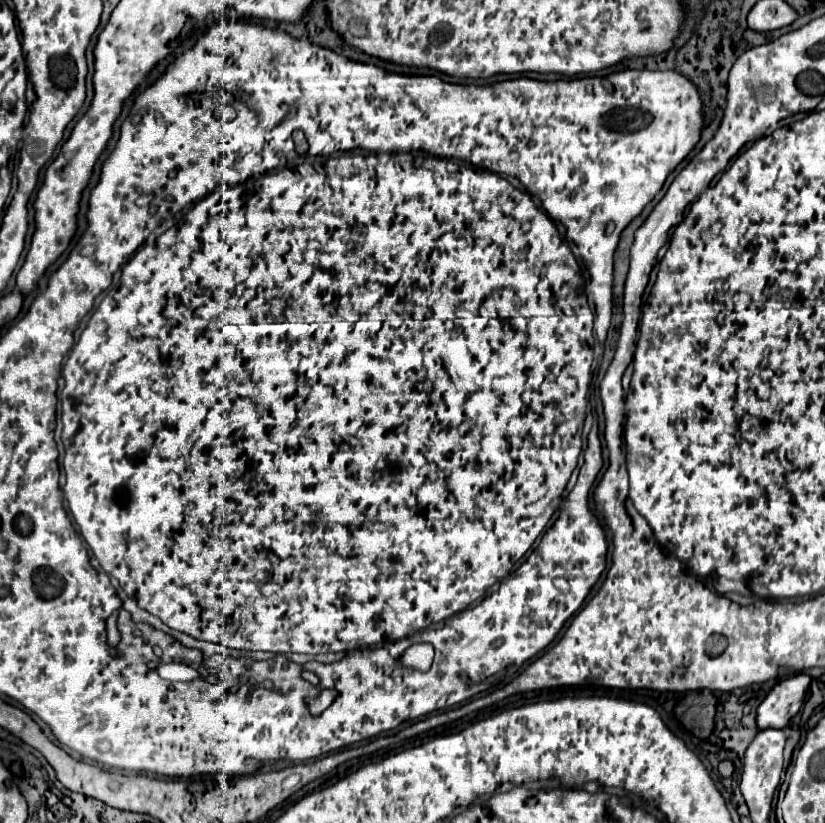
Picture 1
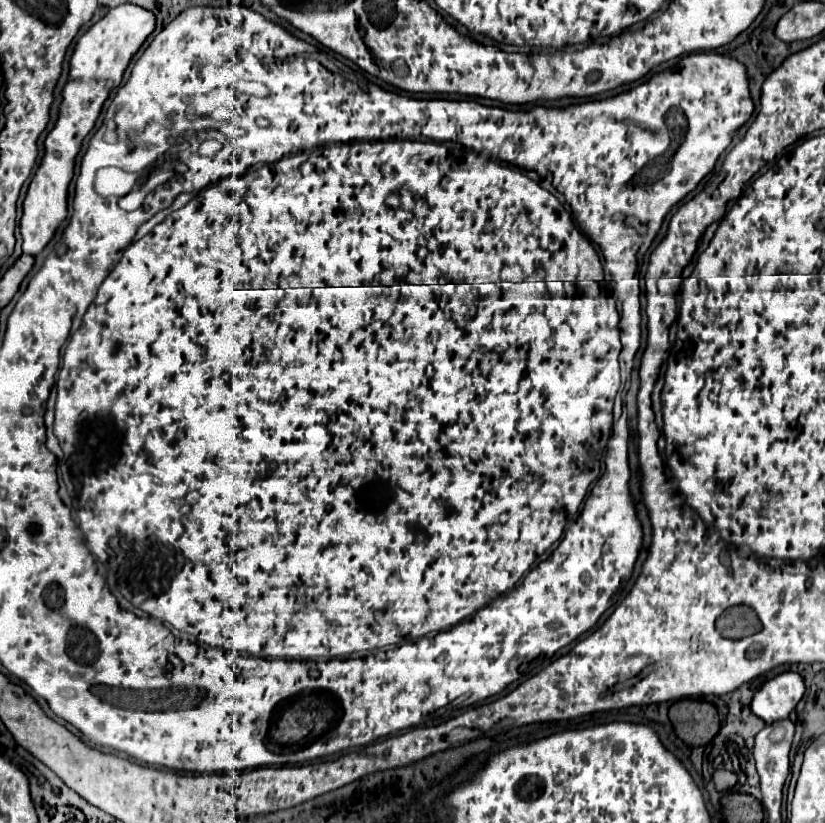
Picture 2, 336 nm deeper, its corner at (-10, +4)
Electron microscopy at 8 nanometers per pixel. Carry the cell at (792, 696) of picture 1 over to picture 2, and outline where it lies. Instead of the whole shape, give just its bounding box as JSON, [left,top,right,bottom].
[751,673,805,725]

